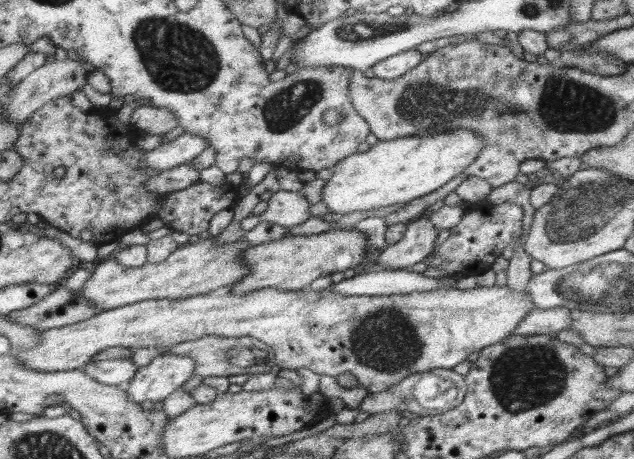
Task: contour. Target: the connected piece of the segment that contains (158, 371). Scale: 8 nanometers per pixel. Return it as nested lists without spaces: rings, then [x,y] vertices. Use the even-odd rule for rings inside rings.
[[[164,353],[152,359],[148,366],[140,368],[134,374],[132,381],[128,382],[125,392],[128,398],[140,402],[158,402],[164,400],[176,390],[189,384],[194,377],[194,359],[188,356],[172,356]]]

